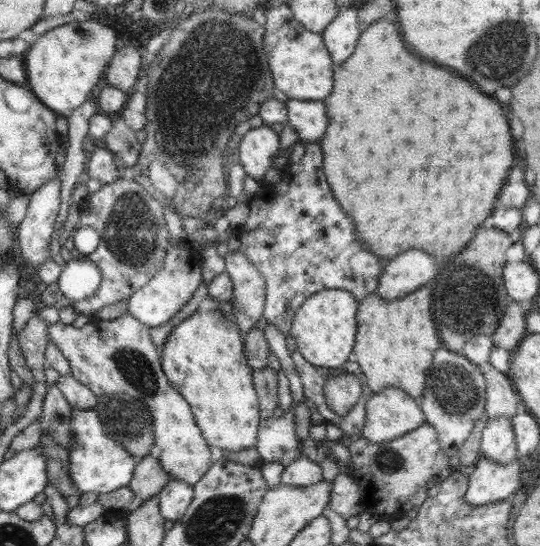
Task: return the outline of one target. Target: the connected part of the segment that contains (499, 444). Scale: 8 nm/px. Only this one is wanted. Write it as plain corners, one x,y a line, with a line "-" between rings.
511,417
490,418
482,430
480,457
507,464
517,457
514,426

